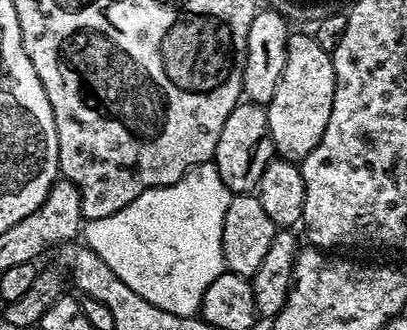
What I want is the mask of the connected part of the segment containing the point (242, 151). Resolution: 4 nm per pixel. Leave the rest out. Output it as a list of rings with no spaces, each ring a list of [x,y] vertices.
[[[239,102],[228,114],[224,130],[220,130],[220,142],[216,142],[213,163],[220,174],[220,182],[228,186],[232,194],[253,193],[260,182],[260,174],[275,159],[274,143],[268,130],[268,114],[261,104]]]

